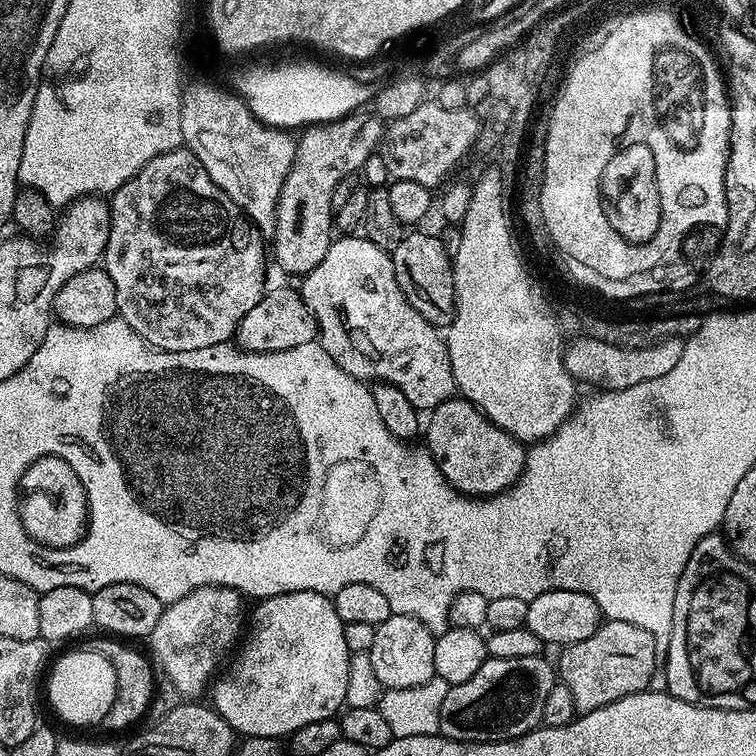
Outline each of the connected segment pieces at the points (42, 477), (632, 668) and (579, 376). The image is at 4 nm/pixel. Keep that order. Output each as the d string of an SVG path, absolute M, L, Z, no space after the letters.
M43 456L35 460L20 475L19 491L22 495L18 500L18 520L36 543L70 548L80 541L88 523L88 496L78 474L64 459Z
M608 618L590 638L567 645L561 651L564 653L560 656L560 668L558 664L558 680L574 694L577 713L598 710L618 698L645 691L651 685L648 683L652 675L658 672L656 640L657 637L642 630L642 626Z
M581 335L579 339L565 347L566 370L572 375L572 379L581 385L593 384L594 387L600 388L599 390L614 392L626 392L630 386L649 384L650 378L662 378L670 370L674 370L674 366L678 366L678 358L682 358L684 349L684 340L679 336L636 349L619 348L585 335Z

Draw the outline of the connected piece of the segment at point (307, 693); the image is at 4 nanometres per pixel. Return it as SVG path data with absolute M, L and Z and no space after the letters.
M310 590L276 592L273 596L263 597L257 604L260 605L250 612L250 627L243 641L244 649L231 657L232 665L228 669L225 667L211 685L211 707L226 718L228 725L241 737L288 738L302 730L302 726L310 726L310 722L333 719L345 707L351 658L346 646L345 624L342 618L338 618L338 610L334 610L332 596Z

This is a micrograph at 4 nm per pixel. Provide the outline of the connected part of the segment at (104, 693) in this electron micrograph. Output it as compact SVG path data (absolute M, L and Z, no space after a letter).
M95 650L68 652L55 664L56 661L46 676L47 703L49 700L53 710L76 728L88 728L91 724L103 725L106 710L110 710L116 693L114 666L110 666L103 654Z

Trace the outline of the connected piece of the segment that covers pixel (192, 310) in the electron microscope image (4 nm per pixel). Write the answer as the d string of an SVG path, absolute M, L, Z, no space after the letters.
M181 146L169 152L157 152L156 157L146 162L138 170L136 176L131 176L126 183L119 185L111 193L110 207L110 238L104 248L102 267L114 278L116 291L116 311L119 319L131 328L135 335L145 340L154 349L162 352L203 352L219 344L228 344L236 335L238 322L246 318L246 314L263 298L266 291L264 284L264 250L266 254L266 240L259 228L248 219L247 214L234 203L228 195L216 185L206 174L202 162L187 147Z

